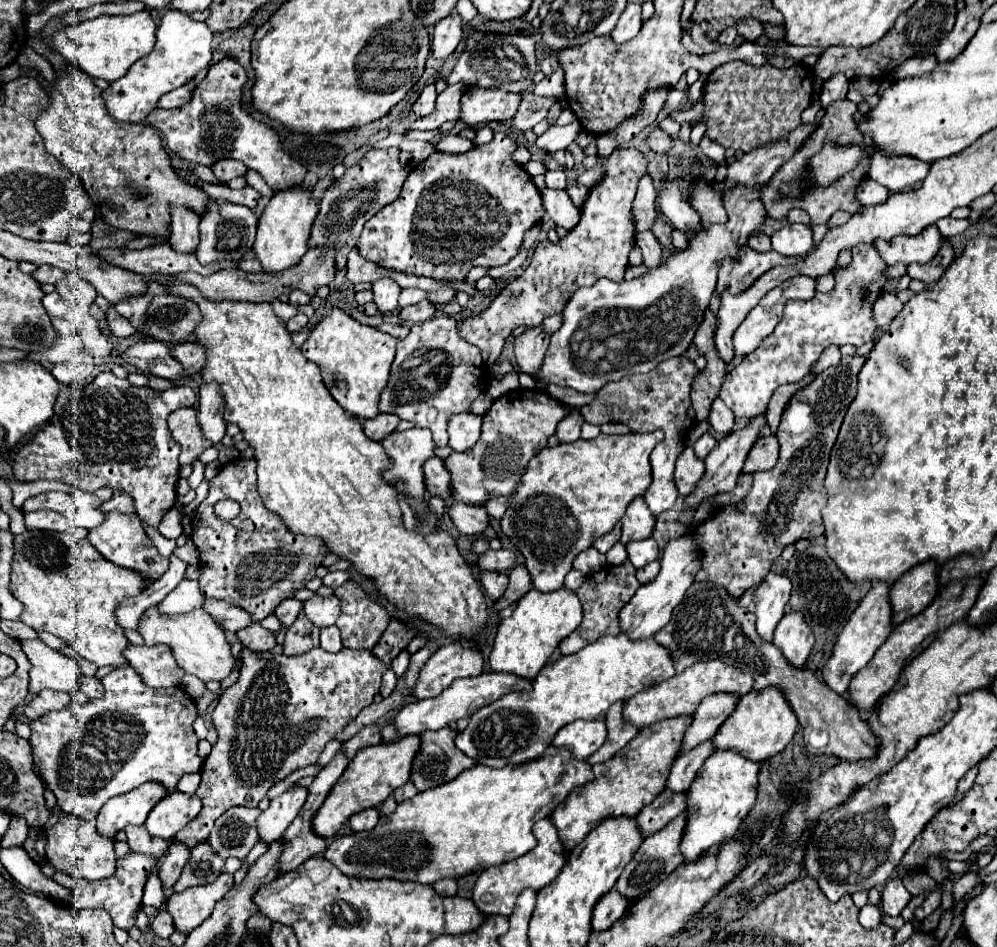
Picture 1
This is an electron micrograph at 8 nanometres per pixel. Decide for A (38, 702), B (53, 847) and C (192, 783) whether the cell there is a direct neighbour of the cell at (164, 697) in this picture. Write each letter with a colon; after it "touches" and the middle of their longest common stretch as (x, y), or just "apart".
A: touches (50, 711)
B: touches (80, 818)
C: touches (183, 775)

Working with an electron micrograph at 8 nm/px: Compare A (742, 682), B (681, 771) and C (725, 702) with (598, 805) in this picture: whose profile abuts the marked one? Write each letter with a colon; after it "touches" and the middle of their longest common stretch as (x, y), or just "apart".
A: touches (650, 724)
B: touches (671, 769)
C: touches (685, 733)

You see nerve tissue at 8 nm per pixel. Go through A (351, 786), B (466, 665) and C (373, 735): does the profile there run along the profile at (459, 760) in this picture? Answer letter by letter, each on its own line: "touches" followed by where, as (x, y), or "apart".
A: touches (414, 756)
B: apart
C: apart

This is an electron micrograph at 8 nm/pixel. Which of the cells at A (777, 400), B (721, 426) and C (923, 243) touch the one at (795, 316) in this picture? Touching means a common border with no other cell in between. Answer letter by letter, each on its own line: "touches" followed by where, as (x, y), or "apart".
A: touches (779, 387)
B: touches (727, 406)
C: touches (879, 254)

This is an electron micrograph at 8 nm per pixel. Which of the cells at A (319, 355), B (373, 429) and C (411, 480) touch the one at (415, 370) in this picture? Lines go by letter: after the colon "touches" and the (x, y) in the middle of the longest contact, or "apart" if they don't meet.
A: touches (388, 378)
B: touches (391, 414)
C: touches (429, 430)

